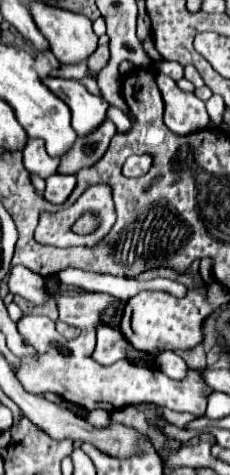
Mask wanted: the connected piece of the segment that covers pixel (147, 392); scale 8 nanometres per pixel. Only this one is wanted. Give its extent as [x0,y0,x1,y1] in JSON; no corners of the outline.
[16,315,214,417]

